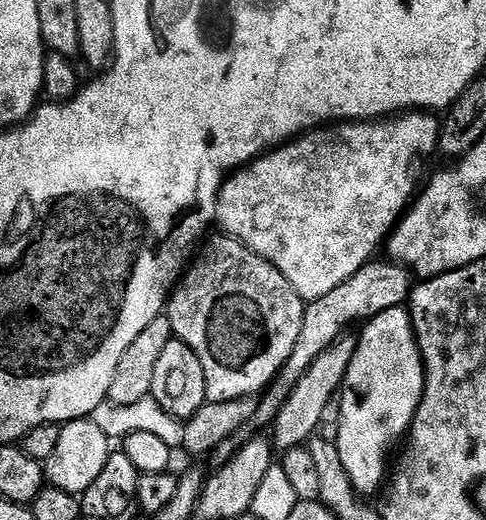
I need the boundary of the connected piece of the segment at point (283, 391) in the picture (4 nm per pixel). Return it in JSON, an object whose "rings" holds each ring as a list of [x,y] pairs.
{"rings":[[[372,259],[367,262],[357,275],[345,279],[341,287],[336,287],[334,291],[329,291],[329,295],[321,295],[321,299],[306,302],[303,318],[301,319],[301,335],[297,335],[297,343],[293,346],[293,355],[283,364],[283,369],[276,375],[269,388],[258,398],[254,424],[274,426],[277,415],[285,407],[293,387],[309,371],[313,359],[317,355],[323,355],[334,341],[348,332],[350,325],[358,326],[366,323],[372,317],[381,315],[381,311],[397,309],[408,304],[413,288],[413,277],[402,265],[396,265],[389,259]]]}

